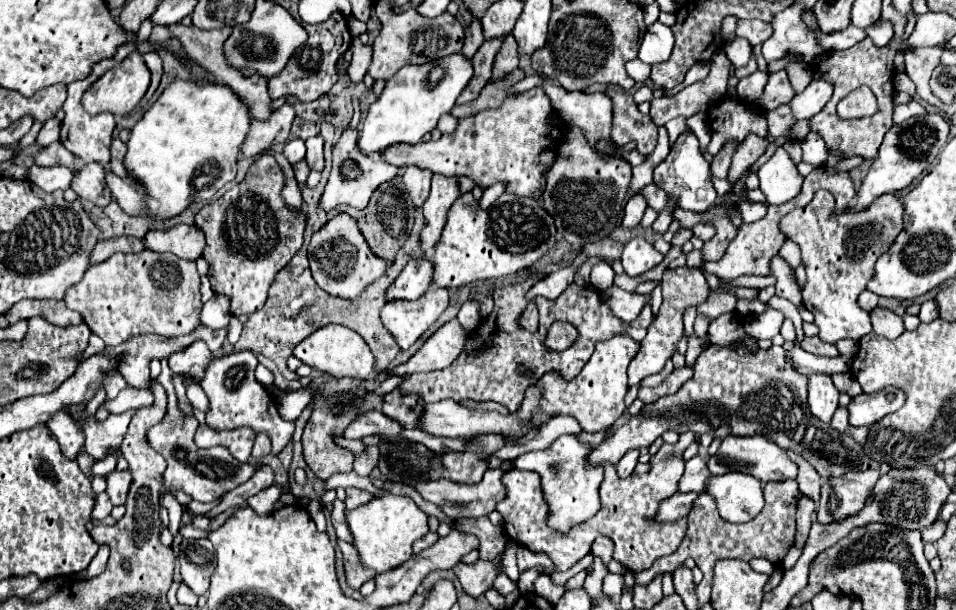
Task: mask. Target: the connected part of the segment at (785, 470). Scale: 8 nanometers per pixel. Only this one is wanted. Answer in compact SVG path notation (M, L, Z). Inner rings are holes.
M728 436L724 438L716 456L708 460L708 468L714 476L726 474L726 472L744 472L744 474L756 476L762 482L780 482L788 478L794 480L798 476L798 466L786 456L782 448L778 448L764 436Z

